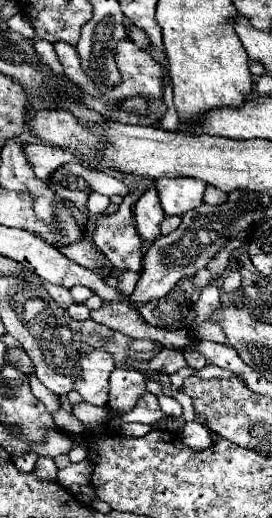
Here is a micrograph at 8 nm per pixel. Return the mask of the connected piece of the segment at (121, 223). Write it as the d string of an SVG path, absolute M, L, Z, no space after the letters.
M137 189L135 193L129 193L113 215L99 215L99 219L95 221L95 233L93 233L93 241L99 247L99 251L111 261L111 265L115 269L121 271L117 291L125 293L125 295L133 291L133 287L135 287L135 283L139 279L139 271L141 271L141 257L143 257L141 239L139 239L139 233L135 231L133 213L131 213L131 207L135 205L135 201L139 199L141 193L143 193L141 189Z

